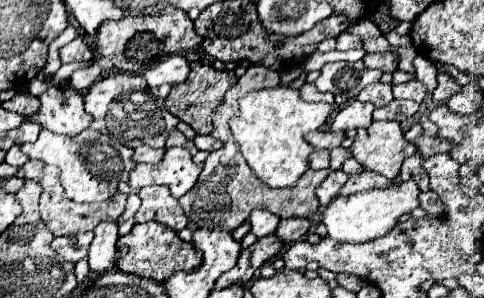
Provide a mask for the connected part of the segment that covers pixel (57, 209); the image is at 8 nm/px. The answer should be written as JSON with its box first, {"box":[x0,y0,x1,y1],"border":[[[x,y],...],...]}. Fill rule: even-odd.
{"box":[23,161,127,237],"border":[[[27,161],[23,167],[25,171],[25,179],[33,179],[33,181],[39,181],[41,187],[43,187],[43,193],[41,193],[41,221],[49,227],[49,231],[59,237],[59,235],[75,235],[75,233],[81,233],[81,231],[93,231],[97,223],[101,221],[117,221],[125,209],[125,199],[127,195],[125,193],[115,193],[111,199],[103,201],[103,203],[75,203],[71,199],[67,199],[63,195],[63,189],[61,189],[61,183],[57,179],[57,167],[51,167],[43,161]]]}

